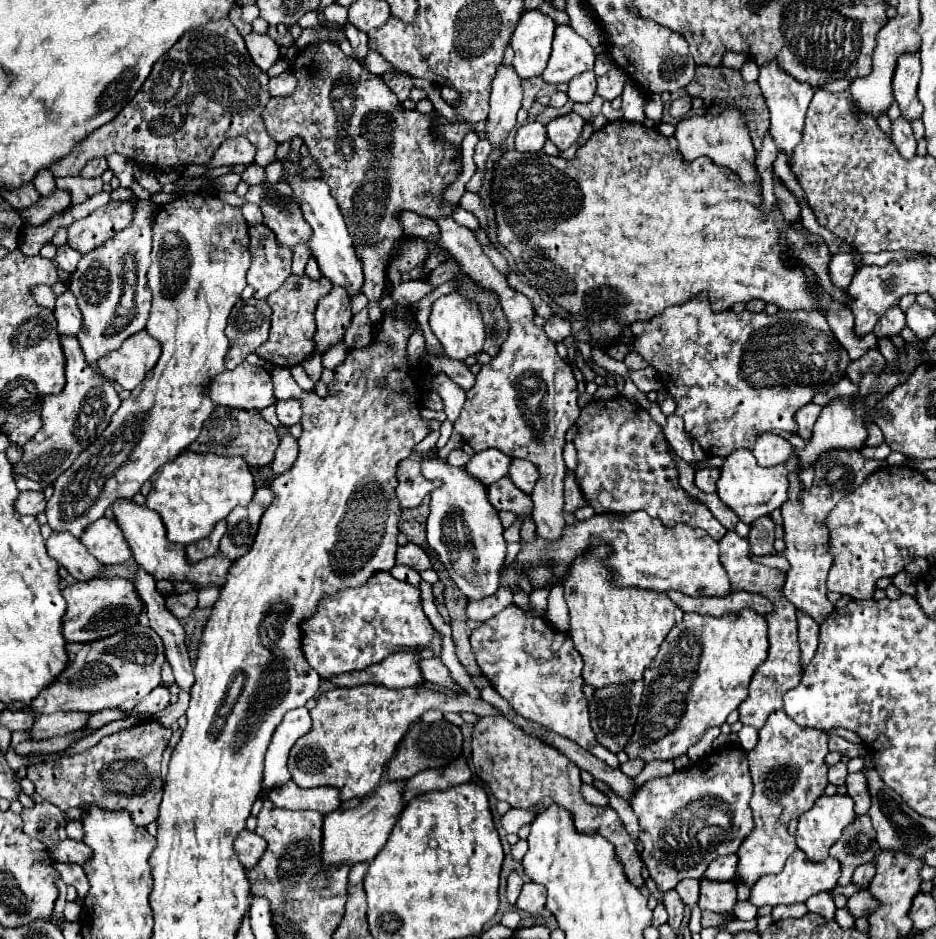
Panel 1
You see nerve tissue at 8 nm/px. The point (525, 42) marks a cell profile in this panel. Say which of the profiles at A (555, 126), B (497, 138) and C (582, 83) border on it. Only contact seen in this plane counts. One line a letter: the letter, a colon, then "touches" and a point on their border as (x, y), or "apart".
A: apart
B: touches (516, 72)
C: apart

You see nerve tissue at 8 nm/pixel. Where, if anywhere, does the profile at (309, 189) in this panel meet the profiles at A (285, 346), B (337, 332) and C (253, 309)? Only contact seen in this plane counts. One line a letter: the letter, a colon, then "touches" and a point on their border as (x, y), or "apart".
A: touches (328, 279)
B: touches (344, 288)
C: apart

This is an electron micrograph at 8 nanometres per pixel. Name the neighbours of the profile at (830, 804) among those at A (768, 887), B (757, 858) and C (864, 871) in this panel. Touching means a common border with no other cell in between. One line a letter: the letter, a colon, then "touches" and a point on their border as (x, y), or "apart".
A: touches (808, 858)
B: touches (811, 806)
C: apart

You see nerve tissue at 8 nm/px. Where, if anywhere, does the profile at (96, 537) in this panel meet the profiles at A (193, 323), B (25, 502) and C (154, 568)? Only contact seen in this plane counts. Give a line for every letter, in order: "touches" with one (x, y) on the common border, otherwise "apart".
A: touches (90, 524)
B: apart
C: touches (124, 536)

